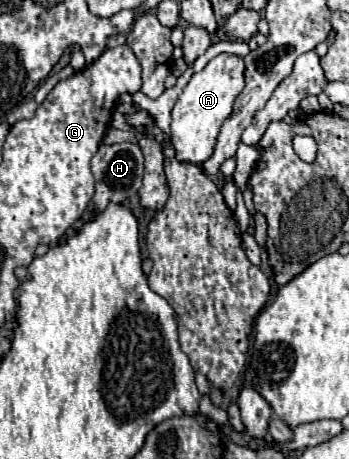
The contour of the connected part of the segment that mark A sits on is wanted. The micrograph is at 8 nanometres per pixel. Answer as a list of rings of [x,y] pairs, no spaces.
[[[233,54],[215,56],[201,72],[193,74],[189,84],[183,88],[179,100],[171,110],[171,144],[175,148],[175,158],[183,164],[201,166],[211,154],[217,140],[217,132],[223,120],[231,114],[233,100],[245,86],[243,82],[243,58]]]

